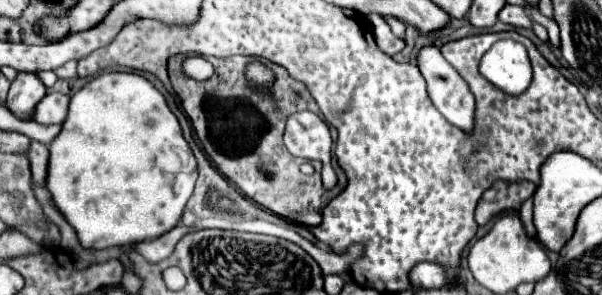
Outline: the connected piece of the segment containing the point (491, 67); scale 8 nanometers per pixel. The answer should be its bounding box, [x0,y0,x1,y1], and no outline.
[479,39,532,95]

